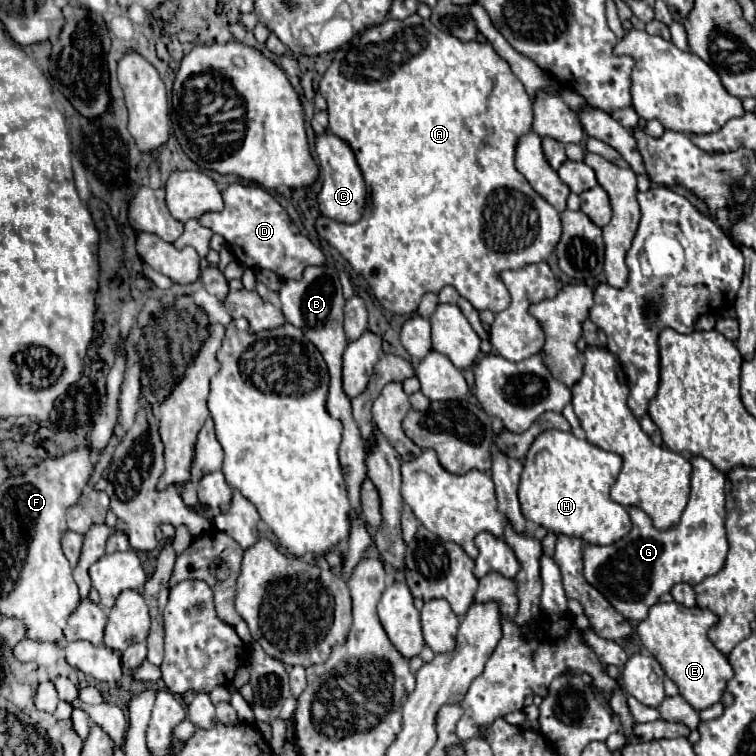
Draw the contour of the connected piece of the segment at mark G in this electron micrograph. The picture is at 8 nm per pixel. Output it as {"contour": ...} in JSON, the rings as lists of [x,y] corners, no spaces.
{"contour":[[[692,456],[692,494],[676,526],[658,530],[650,516],[636,506],[630,506],[632,530],[610,546],[586,544],[584,578],[592,584],[626,620],[640,622],[664,592],[678,582],[696,586],[706,576],[716,574],[726,560],[728,542],[724,530],[724,474],[706,458]]]}

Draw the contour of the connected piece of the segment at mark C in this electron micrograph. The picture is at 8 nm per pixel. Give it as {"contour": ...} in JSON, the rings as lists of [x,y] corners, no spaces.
{"contour":[[[322,132],[322,134],[316,134],[314,146],[316,146],[316,156],[320,160],[322,176],[324,176],[324,184],[318,194],[320,212],[338,222],[356,222],[362,216],[362,208],[366,202],[366,186],[364,186],[360,166],[354,158],[354,152],[350,150],[350,144],[332,132]]]}

